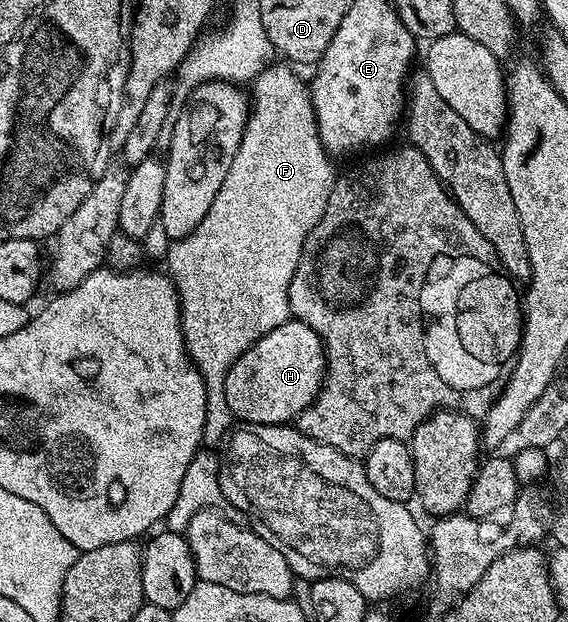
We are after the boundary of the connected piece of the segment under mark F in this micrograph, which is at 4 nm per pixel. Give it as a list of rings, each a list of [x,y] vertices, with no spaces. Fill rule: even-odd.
[[[280,63],[264,68],[251,81],[253,92],[249,120],[245,123],[235,162],[231,162],[231,170],[227,170],[227,178],[223,178],[223,186],[219,186],[219,194],[215,194],[215,202],[211,202],[207,218],[203,218],[191,234],[168,245],[167,275],[176,286],[181,303],[185,348],[205,383],[207,406],[203,444],[206,449],[216,449],[216,444],[220,445],[230,435],[235,424],[233,411],[231,406],[227,406],[225,397],[225,379],[231,366],[256,340],[263,338],[263,334],[275,330],[275,326],[283,326],[290,319],[291,278],[295,274],[295,266],[299,266],[307,234],[311,234],[319,218],[323,218],[323,210],[327,210],[327,198],[331,198],[335,179],[334,161],[319,138],[317,115],[306,81],[301,81],[292,67]]]

